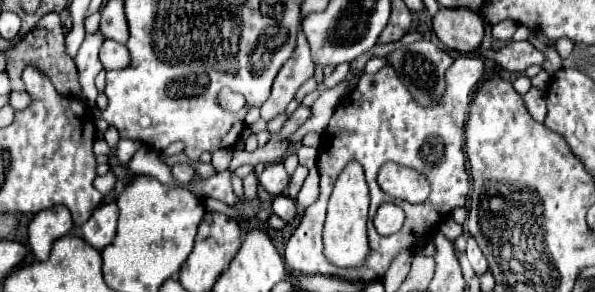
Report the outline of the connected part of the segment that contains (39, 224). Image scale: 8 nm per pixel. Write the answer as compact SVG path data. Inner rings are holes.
M54 205L50 209L42 209L42 213L36 213L28 225L28 245L34 251L34 257L38 261L48 259L52 241L68 235L70 229L72 217L70 211L62 205Z

